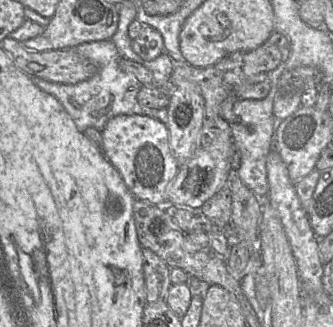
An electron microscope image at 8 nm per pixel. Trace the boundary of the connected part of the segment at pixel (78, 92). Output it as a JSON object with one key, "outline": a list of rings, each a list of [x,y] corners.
{"outline":[[[112,40],[86,42],[70,47],[70,49],[83,55],[95,65],[96,72],[92,77],[76,84],[61,84],[33,75],[29,76],[37,87],[53,95],[62,104],[81,132],[85,132],[90,127],[101,131],[109,119],[118,115],[146,115],[166,123],[167,108],[152,109],[139,104],[137,94],[143,85],[134,75],[120,68],[122,57]]]}

